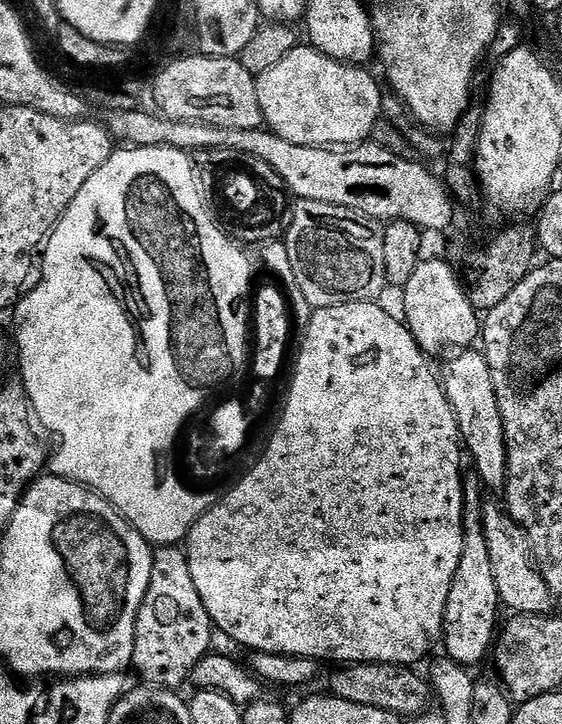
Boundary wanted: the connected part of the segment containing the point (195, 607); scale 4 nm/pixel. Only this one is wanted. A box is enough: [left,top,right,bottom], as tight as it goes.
[132,546,214,689]

